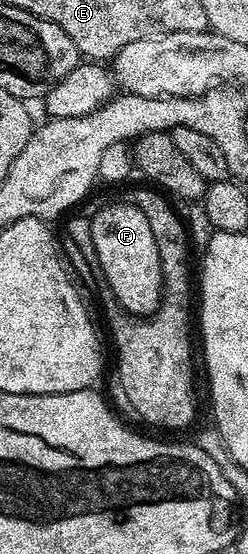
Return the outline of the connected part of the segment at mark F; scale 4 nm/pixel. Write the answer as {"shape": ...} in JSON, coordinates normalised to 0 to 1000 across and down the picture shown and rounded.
{"shape":[[[508,361],[403,374],[359,388],[359,397],[387,469],[419,484],[427,523],[532,569],[621,567],[653,547],[653,486],[613,408],[581,383],[536,363]]]}

